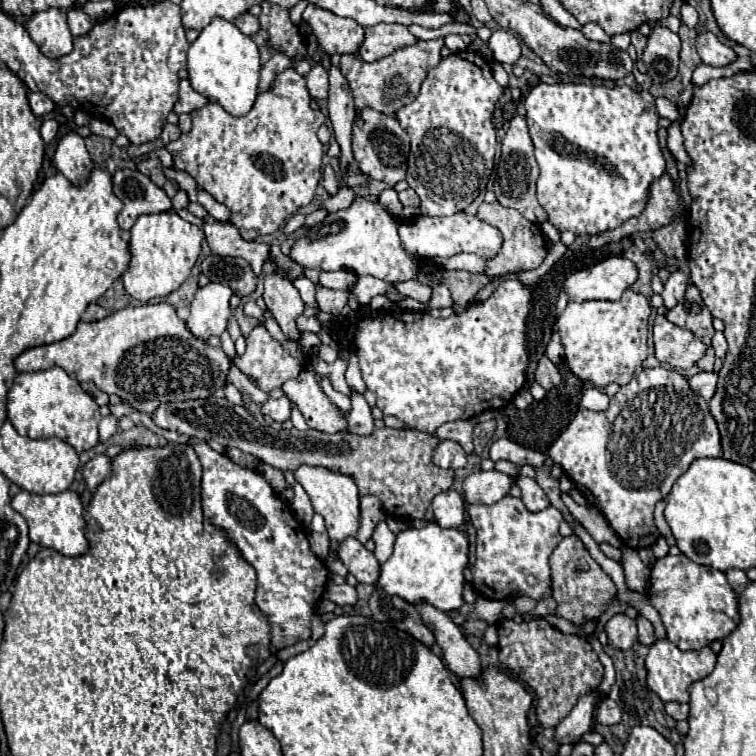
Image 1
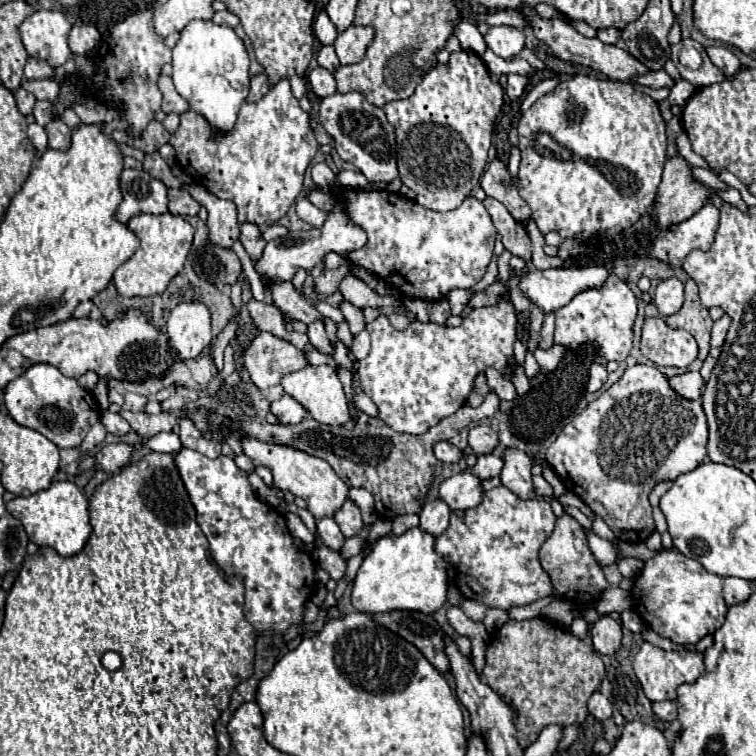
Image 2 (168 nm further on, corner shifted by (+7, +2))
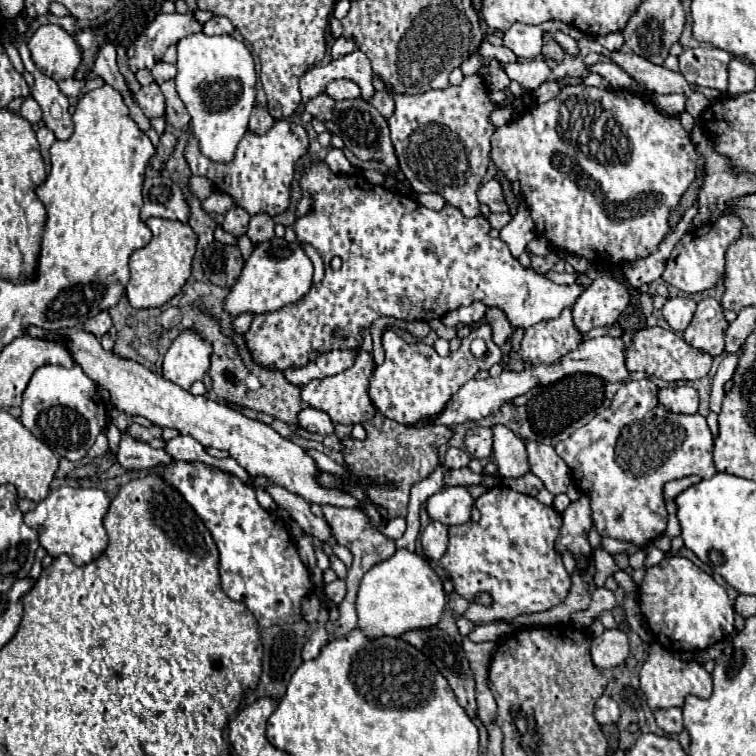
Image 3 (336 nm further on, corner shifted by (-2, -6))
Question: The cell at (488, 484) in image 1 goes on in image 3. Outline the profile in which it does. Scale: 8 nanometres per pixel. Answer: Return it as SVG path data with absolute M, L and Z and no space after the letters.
M449 486L439 494L433 494L427 500L427 514L435 522L441 522L445 526L465 524L471 518L471 506L473 498L463 486Z

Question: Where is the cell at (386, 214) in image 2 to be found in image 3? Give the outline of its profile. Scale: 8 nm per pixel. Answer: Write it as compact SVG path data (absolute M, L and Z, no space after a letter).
M317 160L317 162L311 162L303 168L301 172L301 180L299 180L299 186L301 186L301 192L303 196L309 196L311 198L311 208L307 212L307 216L295 220L293 224L293 230L297 234L297 242L299 244L311 244L323 258L325 262L325 278L319 282L319 284L313 284L309 294L303 296L301 300L293 302L293 304L287 304L283 306L281 310L277 312L267 312L267 314L259 314L253 318L251 322L251 328L245 332L245 344L251 352L251 358L255 364L259 364L261 368L265 370L273 370L273 372L285 372L287 368L301 368L301 366L307 366L309 364L309 352L311 350L317 350L319 354L325 354L325 352L331 352L335 348L339 350L347 350L347 348L361 348L361 340L363 340L363 330L369 330L371 324L381 318L381 316L389 316L389 318L399 318L399 320L407 320L407 322L415 322L415 320L421 320L421 322L429 322L429 320L435 320L435 318L443 318L447 312L453 312L461 306L469 306L473 302L481 302L485 306L495 306L499 310L505 312L509 324L513 328L529 328L531 324L537 324L539 320L551 320L555 316L559 316L559 312L567 306L573 306L577 296L583 292L583 286L579 284L571 284L571 286L559 286L555 282L551 282L549 278L537 274L533 268L525 268L519 264L517 258L511 256L509 248L505 242L497 240L497 238L491 238L489 236L489 224L487 224L487 218L483 218L481 214L475 216L475 218L465 218L457 208L453 206L445 206L443 210L429 210L425 208L423 204L419 204L417 200L411 200L411 198L405 198L405 196L393 196L393 190L387 190L385 186L375 186L371 182L367 182L361 174L335 174L329 170L329 166L323 162L323 160Z

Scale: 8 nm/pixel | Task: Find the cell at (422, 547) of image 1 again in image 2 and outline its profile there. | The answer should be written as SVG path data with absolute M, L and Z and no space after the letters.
M410 528L400 536L382 536L364 558L352 588L356 610L374 614L388 610L418 610L434 614L446 604L448 562L434 550L436 538L422 528Z

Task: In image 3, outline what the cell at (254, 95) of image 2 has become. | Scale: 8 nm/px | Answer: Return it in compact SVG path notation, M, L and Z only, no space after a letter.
M255 106L255 110L251 112L251 120L249 120L249 132L253 132L253 134L265 134L273 126L273 122L275 120L267 112L267 108Z

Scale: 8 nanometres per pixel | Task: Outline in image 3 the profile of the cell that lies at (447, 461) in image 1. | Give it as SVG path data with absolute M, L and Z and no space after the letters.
M449 448L447 454L445 454L443 464L447 468L451 468L451 470L457 470L457 468L465 468L469 464L469 460L471 460L471 456L465 450L461 450L461 448Z

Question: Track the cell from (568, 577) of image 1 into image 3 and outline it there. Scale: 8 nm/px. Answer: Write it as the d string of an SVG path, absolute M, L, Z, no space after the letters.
M581 494L581 498L571 502L563 512L563 526L557 538L557 550L559 552L571 550L573 556L579 556L579 552L591 552L591 546L587 540L589 530L591 530L589 496Z

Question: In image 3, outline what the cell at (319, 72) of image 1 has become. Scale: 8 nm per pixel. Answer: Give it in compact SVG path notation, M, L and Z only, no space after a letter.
M339 78L339 80L329 82L325 92L335 100L347 100L347 98L359 98L361 96L359 86L353 80L347 80L347 78Z

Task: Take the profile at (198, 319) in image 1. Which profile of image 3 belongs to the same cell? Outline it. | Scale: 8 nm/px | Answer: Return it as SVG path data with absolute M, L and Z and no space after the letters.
M193 330L181 332L163 358L163 378L175 382L183 390L189 390L193 382L203 380L203 376L207 374L209 354L209 342L205 342Z

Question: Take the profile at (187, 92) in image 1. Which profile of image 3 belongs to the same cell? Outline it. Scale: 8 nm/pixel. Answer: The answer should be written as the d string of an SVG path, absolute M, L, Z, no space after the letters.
M167 80L161 84L161 90L165 94L165 100L167 100L167 110L165 110L165 118L171 126L175 126L177 130L183 130L189 126L189 114L187 114L187 108L185 104L179 100L177 96L177 90L175 90L175 82L173 80Z

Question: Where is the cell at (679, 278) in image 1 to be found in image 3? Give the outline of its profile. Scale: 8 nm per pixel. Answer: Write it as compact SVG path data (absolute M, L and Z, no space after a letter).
M669 298L663 306L663 318L673 332L683 332L695 314L695 302L691 298Z

